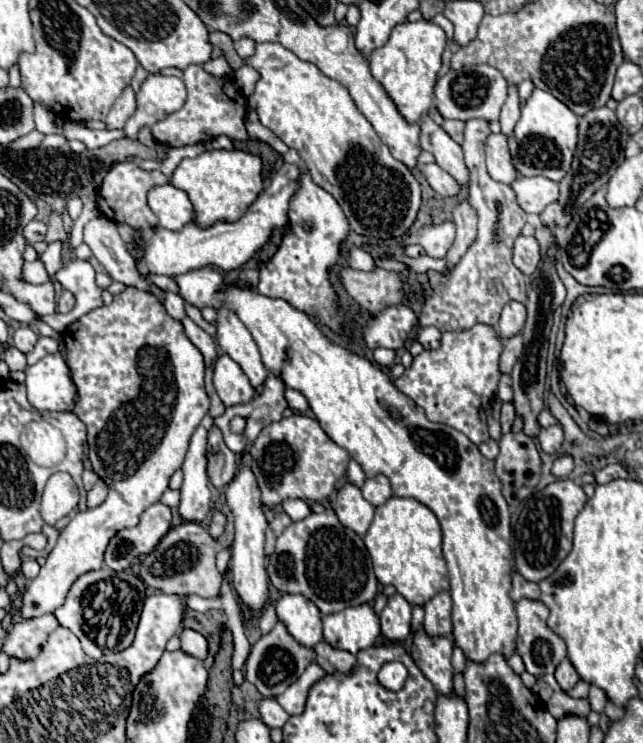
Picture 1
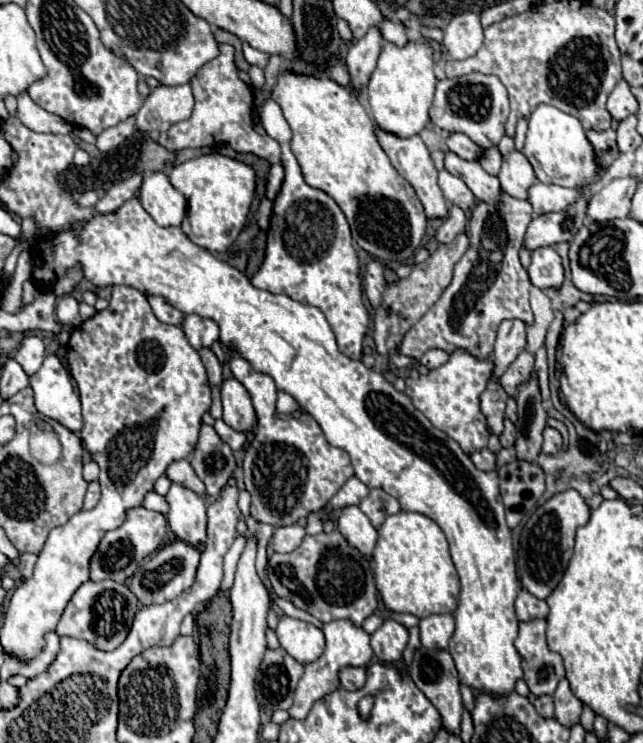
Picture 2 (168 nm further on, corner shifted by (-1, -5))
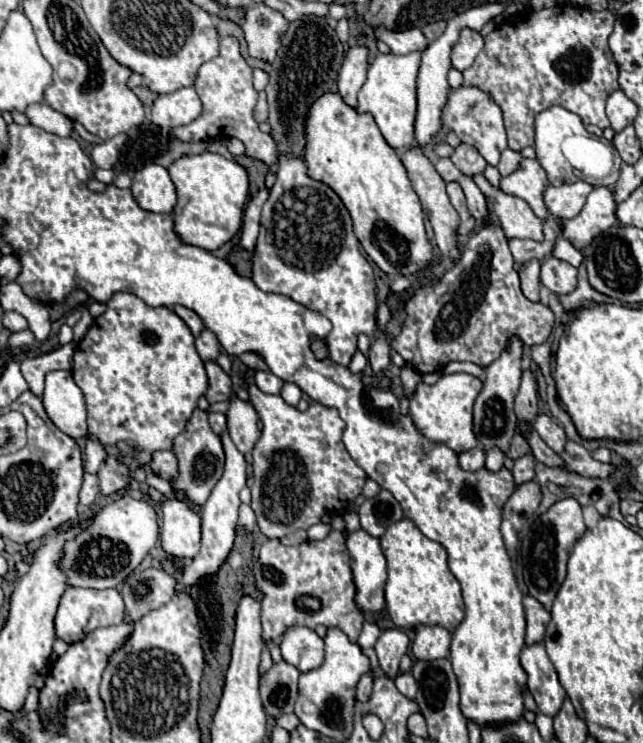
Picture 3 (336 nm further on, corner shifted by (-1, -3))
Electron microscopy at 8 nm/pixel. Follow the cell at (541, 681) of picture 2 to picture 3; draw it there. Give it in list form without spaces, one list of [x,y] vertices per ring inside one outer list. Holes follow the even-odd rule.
[[[543,642],[523,648],[521,666],[527,674],[527,688],[533,694],[539,712],[555,716],[565,700],[565,690],[559,684],[557,672],[545,654]]]

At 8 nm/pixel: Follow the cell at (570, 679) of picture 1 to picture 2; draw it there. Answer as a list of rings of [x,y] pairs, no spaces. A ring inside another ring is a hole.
[[[563,678],[553,694],[555,700],[555,718],[565,724],[565,726],[573,726],[575,722],[579,722],[579,714],[581,714],[581,700],[577,696],[573,696],[567,678]]]

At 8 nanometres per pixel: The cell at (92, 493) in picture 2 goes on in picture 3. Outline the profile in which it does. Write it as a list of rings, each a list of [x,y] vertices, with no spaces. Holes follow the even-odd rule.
[[[85,474],[83,478],[83,484],[81,484],[81,490],[79,490],[79,502],[89,506],[95,502],[95,498],[99,496],[99,478],[95,474]]]

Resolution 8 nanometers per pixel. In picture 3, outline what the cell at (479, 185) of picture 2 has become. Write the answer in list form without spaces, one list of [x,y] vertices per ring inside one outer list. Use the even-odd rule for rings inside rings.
[[[483,174],[473,176],[473,180],[491,202],[507,238],[531,238],[537,242],[543,240],[543,220],[535,216],[525,200],[509,196],[501,188],[491,186]]]

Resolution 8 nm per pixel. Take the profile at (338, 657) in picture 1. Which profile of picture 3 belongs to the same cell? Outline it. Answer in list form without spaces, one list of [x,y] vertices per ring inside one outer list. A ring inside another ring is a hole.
[[[371,674],[361,676],[361,680],[357,684],[357,700],[367,702],[369,696],[371,696],[371,690],[373,690],[373,676]]]

